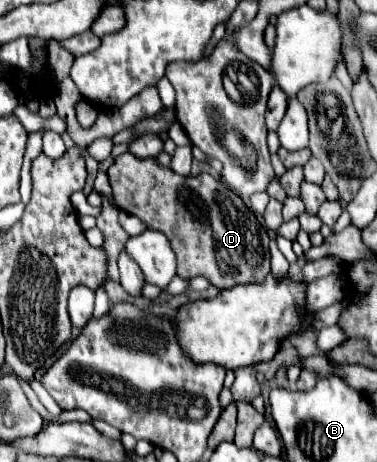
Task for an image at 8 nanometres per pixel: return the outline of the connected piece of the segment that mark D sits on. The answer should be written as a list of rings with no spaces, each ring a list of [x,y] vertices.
[[[121,154],[115,164],[107,170],[109,184],[113,190],[113,202],[119,210],[137,216],[149,230],[159,230],[171,242],[171,248],[177,254],[177,274],[181,278],[205,276],[219,290],[233,288],[239,284],[263,282],[271,272],[271,256],[269,256],[269,236],[267,230],[255,220],[255,214],[243,204],[243,200],[231,192],[221,180],[215,180],[211,174],[193,176],[177,176],[169,168],[159,166],[153,158],[139,160],[133,154]]]

